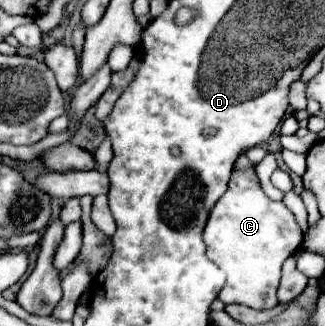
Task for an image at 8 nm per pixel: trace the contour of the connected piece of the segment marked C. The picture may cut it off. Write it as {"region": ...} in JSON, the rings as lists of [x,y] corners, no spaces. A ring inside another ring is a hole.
{"region":[[[254,169],[232,173],[228,191],[216,201],[216,207],[212,207],[202,237],[204,237],[208,259],[226,271],[226,283],[218,295],[226,305],[242,303],[242,305],[248,305],[254,309],[270,309],[278,303],[276,289],[278,289],[278,281],[280,281],[280,267],[302,245],[302,233],[300,233],[290,209],[284,203],[276,203],[266,197],[266,193],[262,191],[262,187],[258,183]]]}

